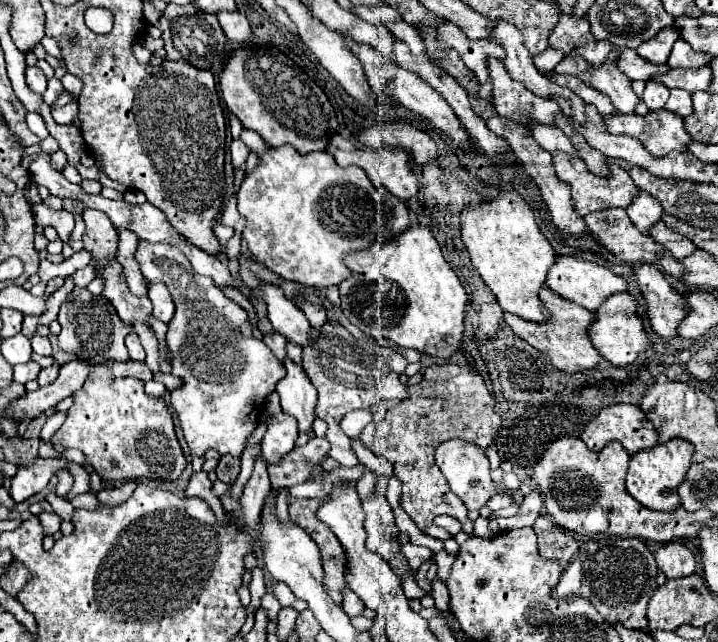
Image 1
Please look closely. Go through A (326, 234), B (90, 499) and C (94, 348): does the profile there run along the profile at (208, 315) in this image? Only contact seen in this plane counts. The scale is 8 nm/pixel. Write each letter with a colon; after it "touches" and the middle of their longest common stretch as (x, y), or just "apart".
A: apart
B: apart
C: apart

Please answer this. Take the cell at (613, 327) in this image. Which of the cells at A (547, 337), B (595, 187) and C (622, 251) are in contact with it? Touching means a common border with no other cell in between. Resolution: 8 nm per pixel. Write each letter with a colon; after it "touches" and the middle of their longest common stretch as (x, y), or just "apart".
A: touches (591, 339)
B: apart
C: apart

